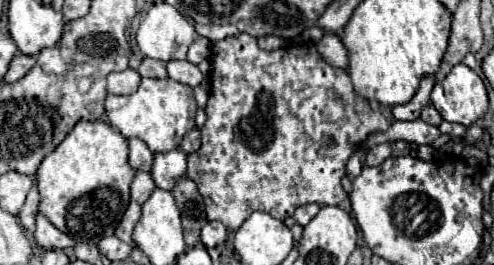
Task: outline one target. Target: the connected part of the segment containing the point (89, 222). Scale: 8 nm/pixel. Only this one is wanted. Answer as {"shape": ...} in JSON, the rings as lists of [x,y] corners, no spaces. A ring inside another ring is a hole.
{"shape":[[[78,121],[68,137],[40,163],[36,171],[36,185],[40,193],[40,213],[62,233],[66,233],[76,243],[90,241],[98,243],[100,239],[114,235],[122,213],[130,201],[130,183],[134,171],[128,165],[128,139],[116,133],[108,123],[102,121]]]}

